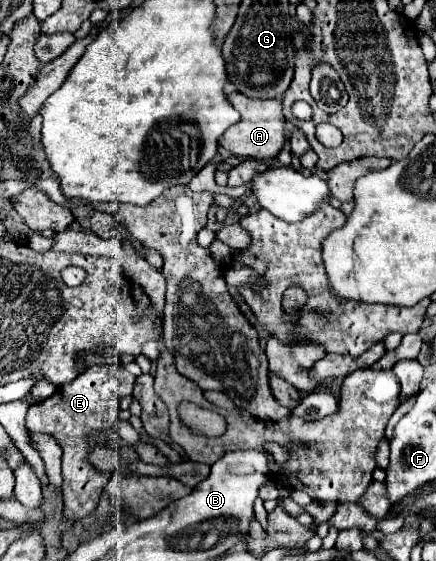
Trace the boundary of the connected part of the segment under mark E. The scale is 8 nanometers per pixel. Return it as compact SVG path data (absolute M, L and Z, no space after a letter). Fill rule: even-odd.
M95 365L81 373L71 383L57 387L57 391L41 401L39 405L29 407L27 427L29 431L53 433L57 443L63 449L63 517L67 521L75 521L79 517L91 515L99 503L103 487L107 485L107 475L95 471L87 463L87 453L91 445L87 443L89 431L111 429L113 423L119 420L119 365Z

